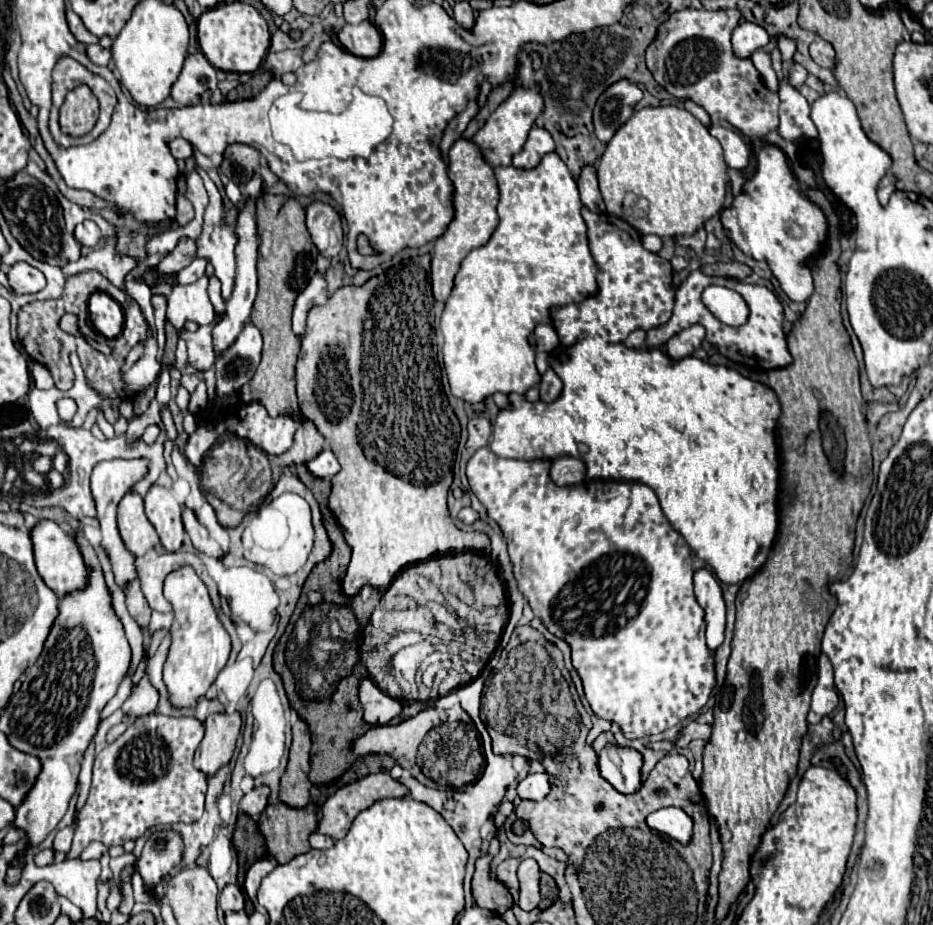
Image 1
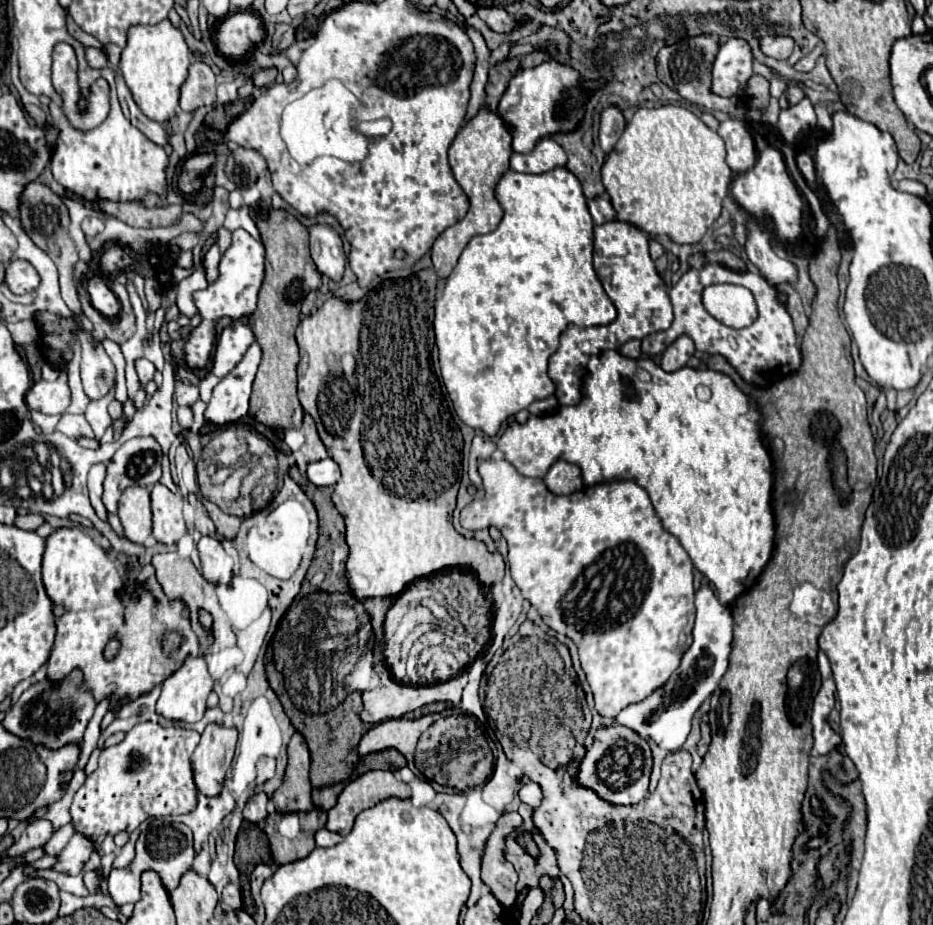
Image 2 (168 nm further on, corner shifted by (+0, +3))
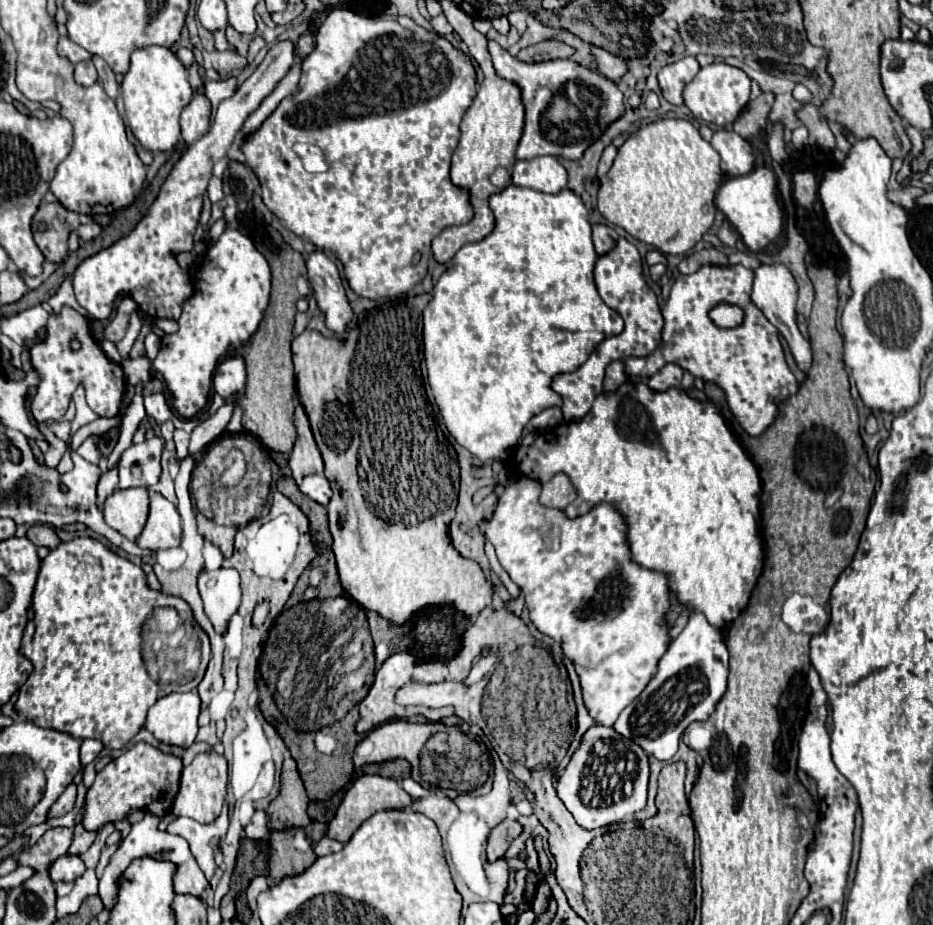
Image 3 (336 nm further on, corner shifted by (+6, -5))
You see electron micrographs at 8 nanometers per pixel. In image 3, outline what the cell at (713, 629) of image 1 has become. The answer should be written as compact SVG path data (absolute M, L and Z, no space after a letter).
M693 612L685 630L671 642L661 658L653 680L639 698L619 714L613 728L621 736L637 742L647 754L667 762L675 756L683 730L695 720L707 720L715 710L715 704L725 694L727 674L729 652L723 632L709 624L705 614Z

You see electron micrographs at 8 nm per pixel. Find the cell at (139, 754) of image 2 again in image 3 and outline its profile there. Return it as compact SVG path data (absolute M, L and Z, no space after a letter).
M137 742L125 754L111 760L101 772L93 786L85 794L85 810L81 816L81 824L89 832L99 832L105 824L125 820L133 810L145 810L153 816L165 816L171 806L173 798L179 790L183 762L175 754L165 754L159 748Z

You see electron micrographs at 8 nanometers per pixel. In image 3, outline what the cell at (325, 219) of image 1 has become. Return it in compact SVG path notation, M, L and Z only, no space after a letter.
M313 250L307 258L307 278L317 298L319 308L325 312L325 324L339 336L345 334L351 322L351 306L345 296L345 288L335 262L323 252Z

